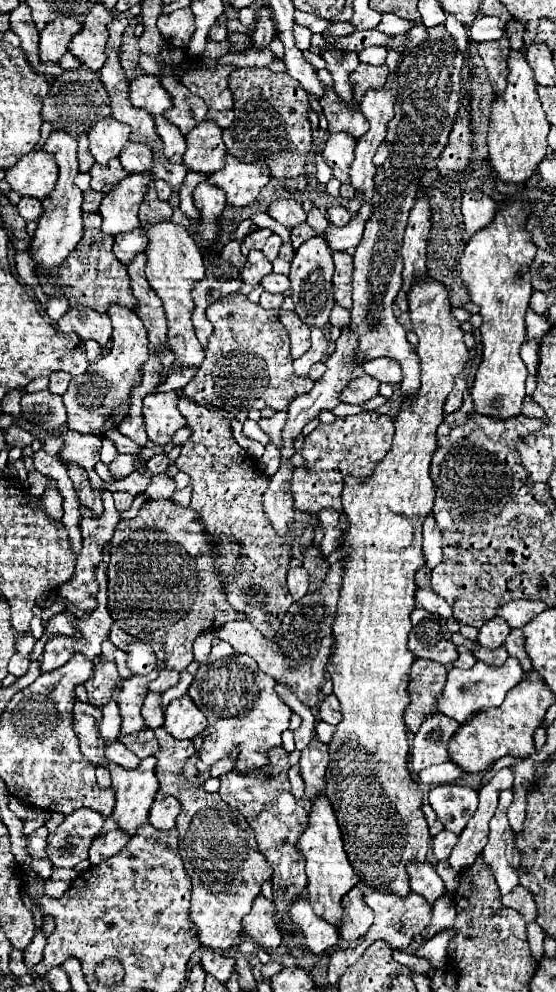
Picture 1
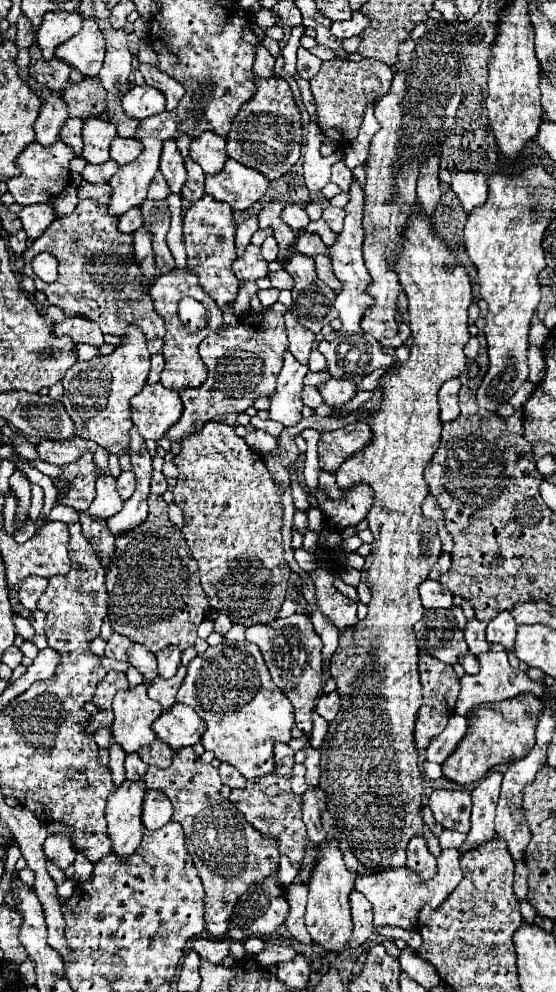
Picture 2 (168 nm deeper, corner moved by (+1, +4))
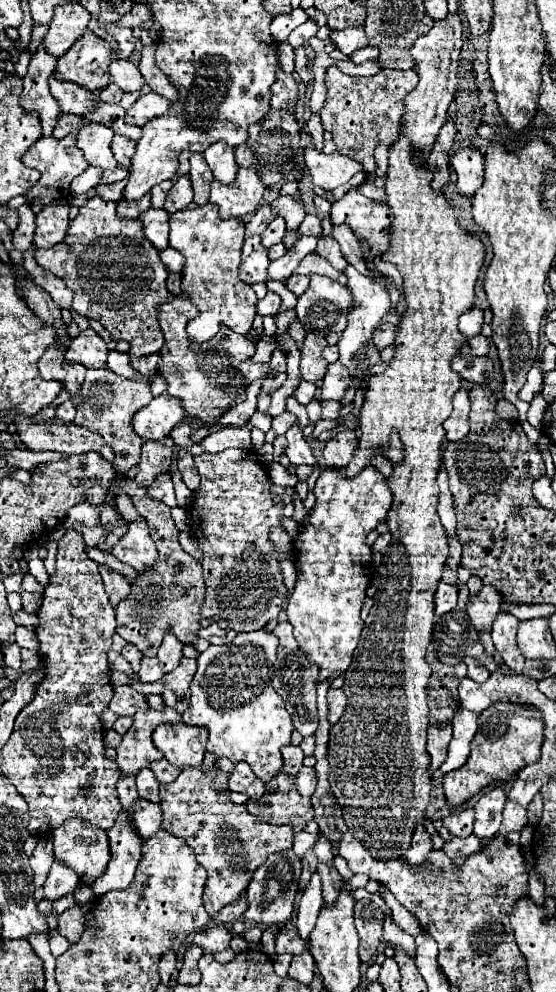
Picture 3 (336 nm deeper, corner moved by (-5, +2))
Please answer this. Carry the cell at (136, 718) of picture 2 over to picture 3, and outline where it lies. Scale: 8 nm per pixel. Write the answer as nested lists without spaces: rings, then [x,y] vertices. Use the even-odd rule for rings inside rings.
[[[166,707],[164,711],[138,709],[132,719],[132,727],[122,735],[122,741],[116,747],[116,763],[120,769],[120,777],[138,775],[138,771],[150,767],[152,761],[164,759],[162,753],[152,747],[152,733],[158,725],[182,723],[182,715],[172,707]]]

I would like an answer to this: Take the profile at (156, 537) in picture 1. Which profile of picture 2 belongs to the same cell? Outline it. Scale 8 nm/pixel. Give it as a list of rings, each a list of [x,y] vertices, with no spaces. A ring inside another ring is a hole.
[[[150,493],[148,497],[148,517],[142,525],[116,535],[114,543],[114,555],[110,557],[110,569],[106,573],[106,589],[108,589],[108,619],[112,623],[112,629],[120,635],[126,635],[128,639],[146,645],[152,653],[176,647],[180,651],[186,651],[194,647],[196,641],[196,629],[206,619],[206,613],[212,609],[210,599],[206,597],[200,577],[198,577],[198,565],[194,563],[194,557],[190,555],[190,547],[184,539],[182,529],[170,523],[168,519],[168,505],[160,495]]]

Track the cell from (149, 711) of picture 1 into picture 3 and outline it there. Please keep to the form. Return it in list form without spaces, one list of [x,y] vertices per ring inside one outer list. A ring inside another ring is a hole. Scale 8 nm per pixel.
[[[180,659],[180,665],[166,673],[166,685],[162,699],[166,707],[176,709],[178,713],[186,711],[190,705],[190,681],[196,673],[196,659]]]

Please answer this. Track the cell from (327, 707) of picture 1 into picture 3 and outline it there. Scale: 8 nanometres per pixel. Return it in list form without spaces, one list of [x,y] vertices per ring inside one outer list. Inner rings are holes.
[[[330,687],[326,699],[328,699],[328,721],[330,721],[330,725],[336,725],[346,709],[346,697],[344,697],[342,689]]]

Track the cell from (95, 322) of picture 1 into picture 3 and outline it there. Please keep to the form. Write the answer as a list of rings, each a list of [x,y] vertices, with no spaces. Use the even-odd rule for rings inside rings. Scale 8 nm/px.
[[[88,329],[82,331],[70,345],[70,349],[64,355],[66,363],[80,363],[90,369],[106,369],[106,357],[108,347],[102,337],[96,335],[96,331]]]

